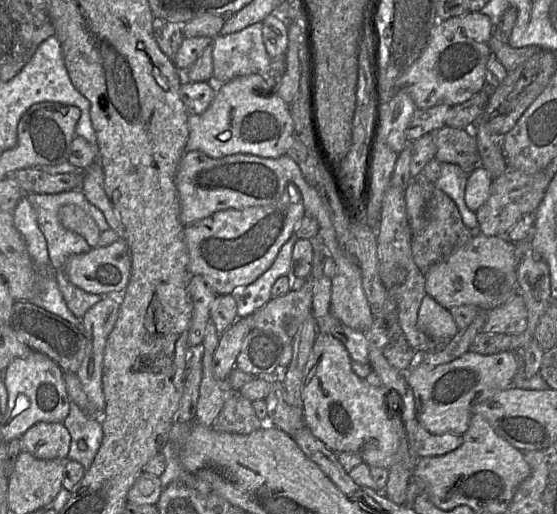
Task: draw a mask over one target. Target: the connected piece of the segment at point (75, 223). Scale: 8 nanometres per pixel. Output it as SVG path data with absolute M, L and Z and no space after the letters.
M74 204L64 205L58 211L58 218L65 229L84 237L91 248L97 247L101 231L82 208Z

